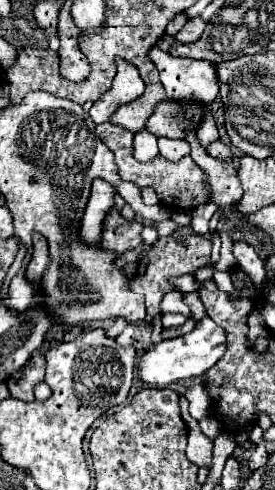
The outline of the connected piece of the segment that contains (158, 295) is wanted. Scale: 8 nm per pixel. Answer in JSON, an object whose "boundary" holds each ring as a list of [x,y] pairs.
{"boundary":[[[187,234],[181,238],[175,236],[163,236],[159,238],[151,248],[149,254],[143,256],[139,260],[137,266],[137,274],[131,280],[131,290],[133,292],[141,292],[145,296],[145,304],[147,304],[147,322],[151,322],[155,316],[161,314],[161,300],[167,292],[179,292],[179,288],[175,288],[171,284],[173,278],[179,278],[187,272],[195,272],[201,266],[207,266],[211,262],[211,240],[201,236],[201,234]]]}

